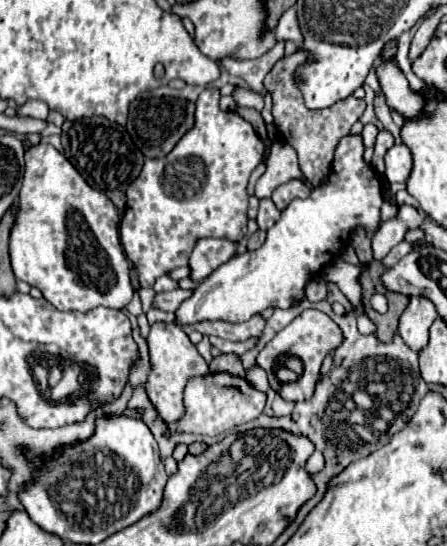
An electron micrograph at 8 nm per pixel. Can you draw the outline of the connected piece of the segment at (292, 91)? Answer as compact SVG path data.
M297 50L295 54L281 58L273 70L269 72L265 86L273 96L273 118L279 128L279 132L285 136L285 142L291 144L299 156L299 168L305 172L305 180L311 186L319 186L331 168L333 152L343 136L349 134L351 126L361 118L365 110L365 100L359 100L355 96L349 96L347 100L341 100L325 110L309 110L303 104L303 94L295 84L295 70L299 64L307 62L307 52Z

